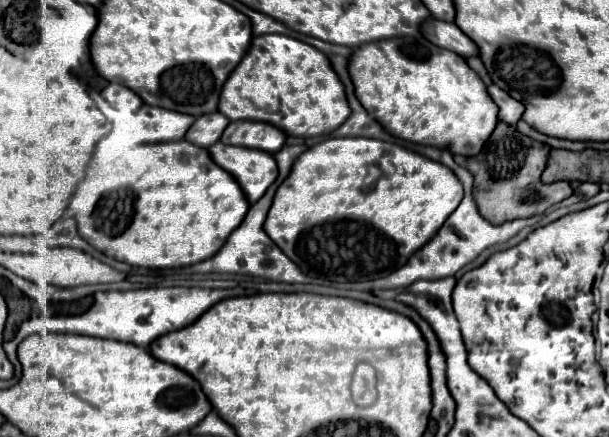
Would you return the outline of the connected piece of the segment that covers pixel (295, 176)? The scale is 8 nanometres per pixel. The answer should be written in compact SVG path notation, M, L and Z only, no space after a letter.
M328 138L320 144L316 144L314 148L306 150L304 154L298 156L298 160L292 166L290 176L278 186L272 208L268 210L266 222L264 222L264 230L266 234L270 234L270 238L278 244L278 248L296 264L300 266L300 270L306 276L312 278L328 278L332 282L348 282L348 280L374 280L380 276L386 276L398 268L402 268L406 264L406 260L418 250L422 248L436 232L438 228L444 224L444 220L454 212L454 208L458 206L458 202L462 200L462 184L458 182L458 178L454 176L454 172L450 168L446 168L440 162L434 162L426 156L420 156L404 146L398 146L394 142L384 142L384 140L376 140L376 138Z

